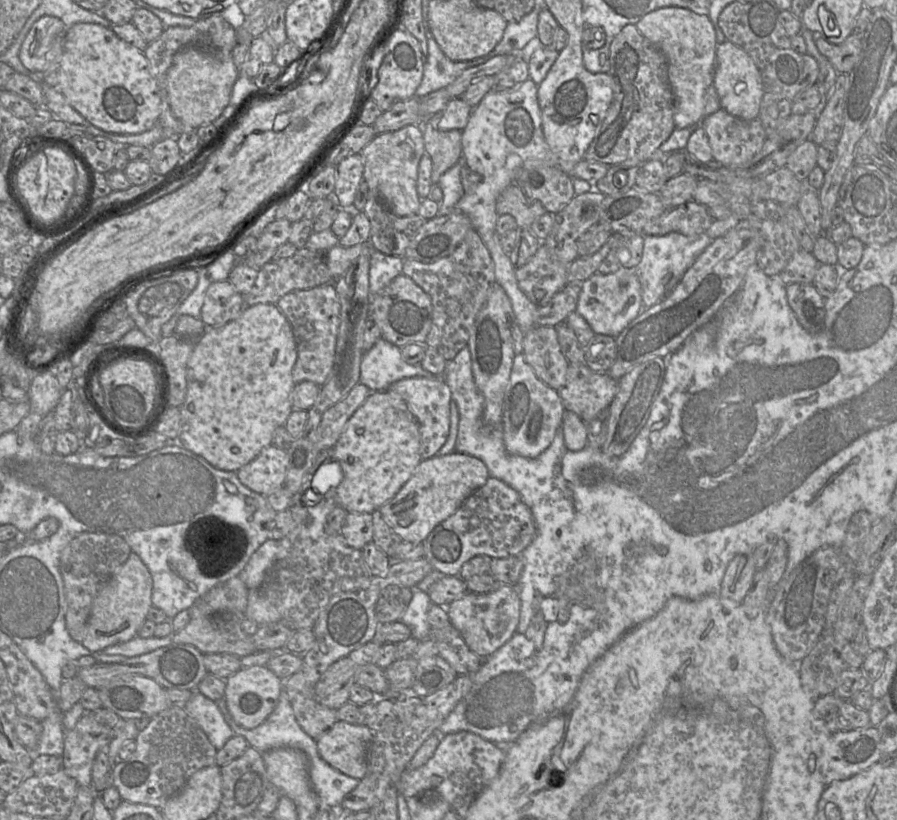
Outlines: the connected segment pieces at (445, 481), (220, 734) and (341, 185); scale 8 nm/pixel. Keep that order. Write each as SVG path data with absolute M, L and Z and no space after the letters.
M452 452L422 460L399 492L378 512L402 541L423 542L434 528L454 514L463 502L489 479L485 464L470 455Z
M194 690L184 707L185 712L203 729L211 744L218 750L234 736L215 701Z
M360 153L343 159L336 166L333 198L340 208L352 209L355 193L363 180L364 164Z

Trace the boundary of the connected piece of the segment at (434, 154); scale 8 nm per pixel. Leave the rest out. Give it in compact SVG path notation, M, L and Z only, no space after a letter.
M442 111L435 113L424 122L424 149L431 158L431 191L427 198L441 203L443 192L437 183L443 173L462 159L462 131L454 129L441 131L438 123L442 118Z

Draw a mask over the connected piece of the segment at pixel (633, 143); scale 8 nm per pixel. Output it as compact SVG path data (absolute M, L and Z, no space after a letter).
M629 24L614 37L610 44L610 70L613 78L613 98L607 115L587 148L583 159L597 161L607 165L618 165L627 160L638 160L645 163L657 154L658 148L674 131L674 95L668 79L668 63L662 51L646 39L636 28Z

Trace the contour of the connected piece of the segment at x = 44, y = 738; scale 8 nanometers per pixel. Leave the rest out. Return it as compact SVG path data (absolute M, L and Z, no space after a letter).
M56 710L49 717L41 721L42 733L35 749L30 750L33 755L54 755L62 757L64 751L64 732L62 726L63 712Z

